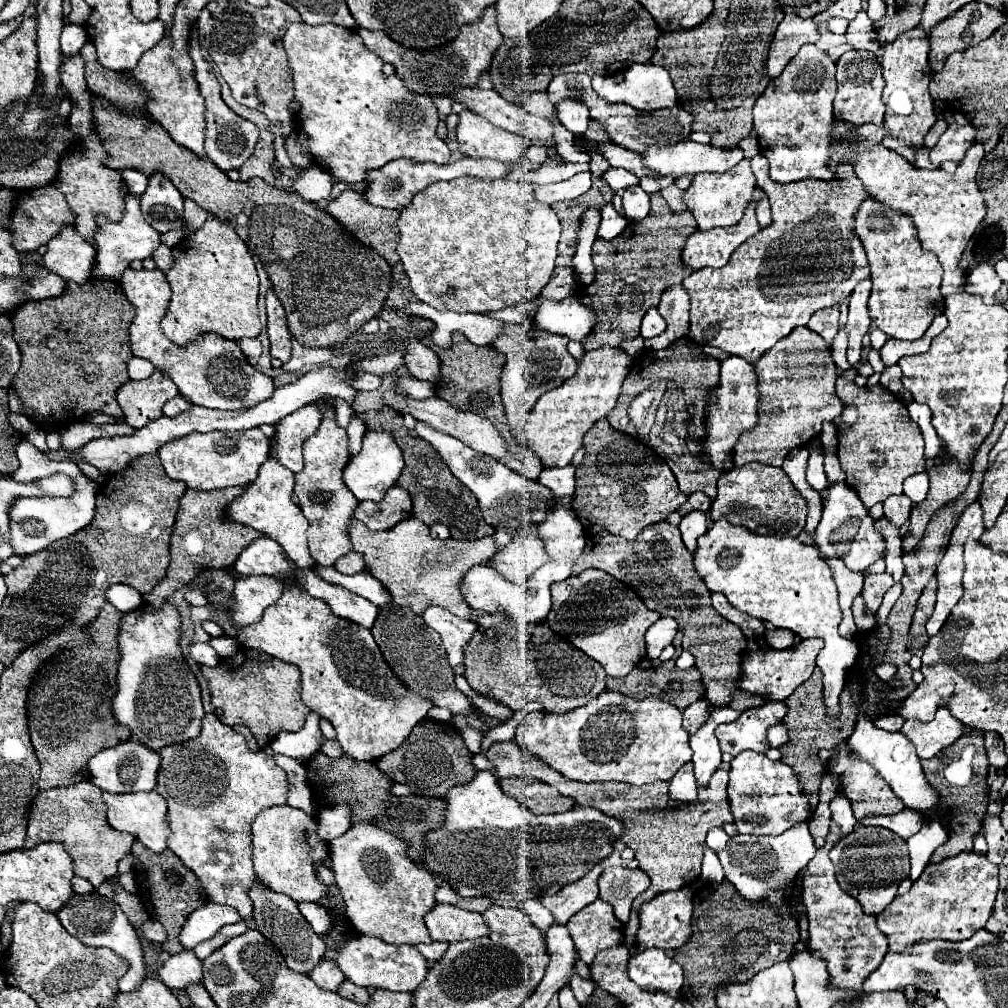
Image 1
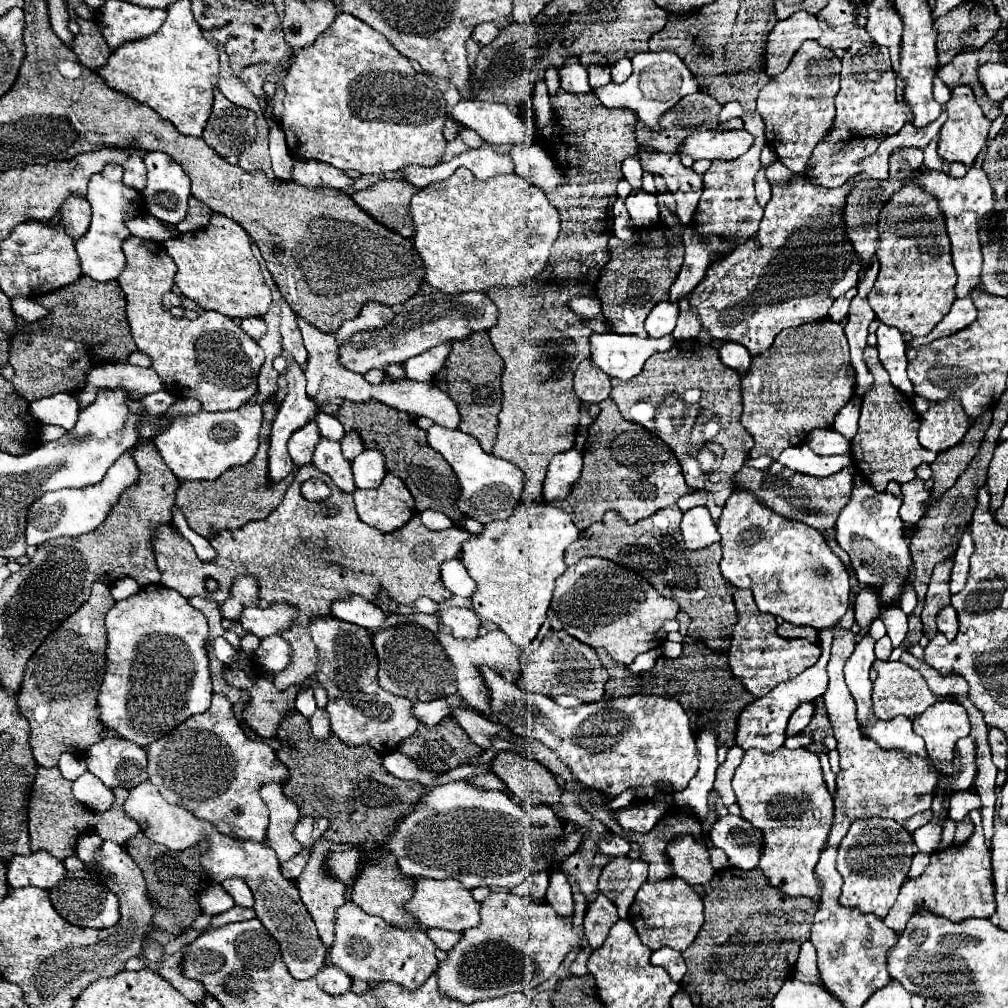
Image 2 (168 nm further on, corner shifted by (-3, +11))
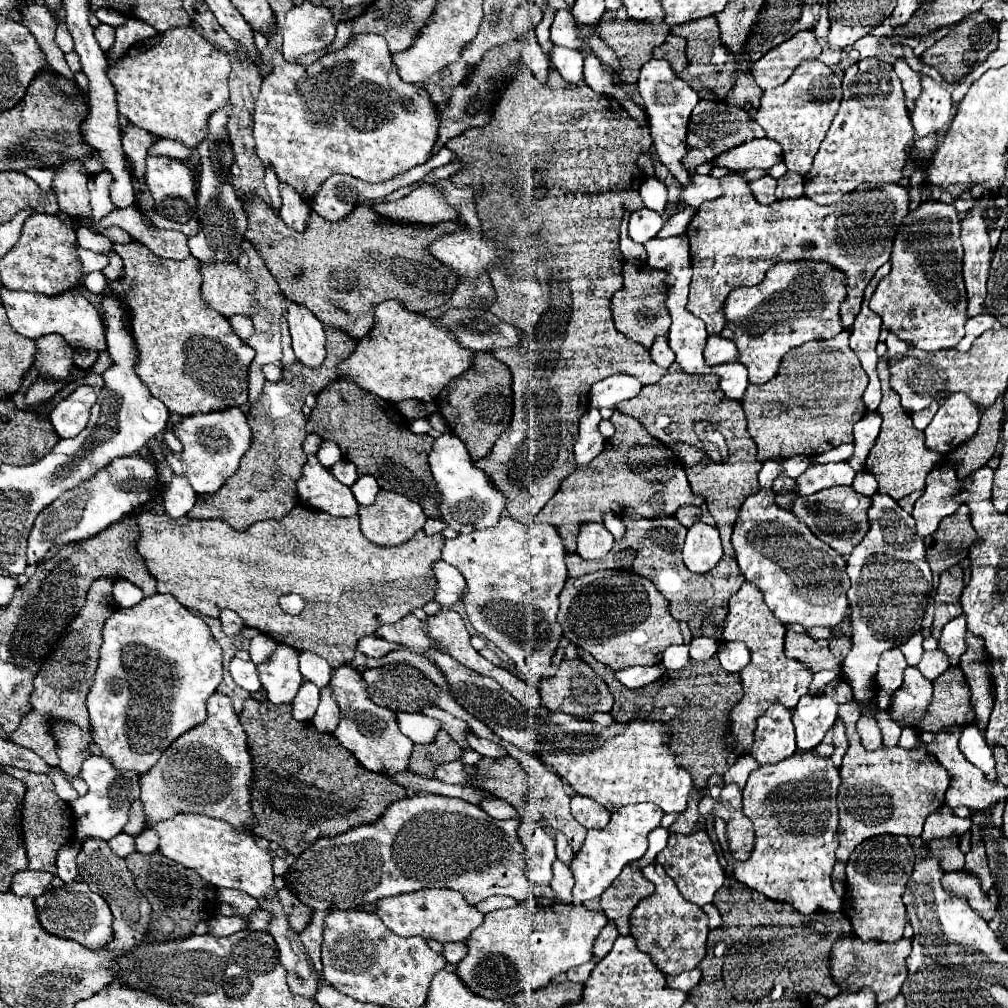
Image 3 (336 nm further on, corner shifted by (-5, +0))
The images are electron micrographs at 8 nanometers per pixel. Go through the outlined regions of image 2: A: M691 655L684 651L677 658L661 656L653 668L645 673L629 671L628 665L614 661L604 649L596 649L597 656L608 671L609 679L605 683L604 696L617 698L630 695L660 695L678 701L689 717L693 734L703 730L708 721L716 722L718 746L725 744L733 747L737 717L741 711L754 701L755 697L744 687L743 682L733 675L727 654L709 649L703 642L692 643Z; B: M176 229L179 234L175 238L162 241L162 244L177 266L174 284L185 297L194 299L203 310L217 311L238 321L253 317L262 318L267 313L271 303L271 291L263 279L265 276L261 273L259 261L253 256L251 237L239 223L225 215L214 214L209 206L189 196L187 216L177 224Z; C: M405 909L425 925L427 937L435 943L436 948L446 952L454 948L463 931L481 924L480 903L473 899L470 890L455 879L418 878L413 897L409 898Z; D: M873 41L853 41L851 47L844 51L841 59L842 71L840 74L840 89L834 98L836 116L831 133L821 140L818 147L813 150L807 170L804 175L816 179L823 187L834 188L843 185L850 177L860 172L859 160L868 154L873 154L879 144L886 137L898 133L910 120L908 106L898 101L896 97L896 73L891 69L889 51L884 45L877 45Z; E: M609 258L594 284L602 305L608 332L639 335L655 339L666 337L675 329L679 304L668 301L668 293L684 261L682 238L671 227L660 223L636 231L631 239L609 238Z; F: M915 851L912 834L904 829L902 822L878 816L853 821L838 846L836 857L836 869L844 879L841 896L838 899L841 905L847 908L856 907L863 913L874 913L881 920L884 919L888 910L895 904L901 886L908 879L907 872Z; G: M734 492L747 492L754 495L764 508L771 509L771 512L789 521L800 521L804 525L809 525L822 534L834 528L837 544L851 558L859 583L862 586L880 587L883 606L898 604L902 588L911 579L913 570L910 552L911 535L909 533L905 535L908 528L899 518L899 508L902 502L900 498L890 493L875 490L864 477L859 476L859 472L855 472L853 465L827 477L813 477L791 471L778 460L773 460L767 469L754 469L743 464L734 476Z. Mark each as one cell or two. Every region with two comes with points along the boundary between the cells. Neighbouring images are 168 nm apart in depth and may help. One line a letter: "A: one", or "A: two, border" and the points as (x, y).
A: one
B: two, border (213, 213), (201, 228), (179, 234)
C: two, border (426, 928), (438, 927), (458, 931), (461, 934)
D: one
E: two, border (667, 301), (662, 300), (658, 302), (645, 317), (643, 328), (648, 335)
F: one
G: two, border (855, 472), (851, 478), (850, 495), (838, 511), (834, 527)

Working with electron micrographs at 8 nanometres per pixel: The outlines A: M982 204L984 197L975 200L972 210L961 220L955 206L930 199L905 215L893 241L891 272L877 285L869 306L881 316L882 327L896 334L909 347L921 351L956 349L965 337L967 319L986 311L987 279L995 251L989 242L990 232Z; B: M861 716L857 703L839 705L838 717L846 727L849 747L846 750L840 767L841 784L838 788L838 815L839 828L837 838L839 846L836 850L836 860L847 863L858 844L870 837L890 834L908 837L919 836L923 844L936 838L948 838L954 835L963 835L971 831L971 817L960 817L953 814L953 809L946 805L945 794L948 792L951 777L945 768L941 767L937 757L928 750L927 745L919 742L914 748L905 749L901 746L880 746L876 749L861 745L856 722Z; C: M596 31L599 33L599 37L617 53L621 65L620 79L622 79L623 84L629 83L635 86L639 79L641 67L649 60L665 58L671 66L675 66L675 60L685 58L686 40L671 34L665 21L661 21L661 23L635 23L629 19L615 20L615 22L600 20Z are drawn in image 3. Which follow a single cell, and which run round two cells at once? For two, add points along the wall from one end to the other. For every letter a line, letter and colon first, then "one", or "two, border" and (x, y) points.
A: two, border (960, 220), (959, 238), (963, 249), (961, 270), (967, 297), (965, 312), (968, 317)
B: two, border (945, 805), (943, 804), (925, 819), (920, 836)
C: two, border (669, 32), (664, 40), (651, 52), (652, 58)

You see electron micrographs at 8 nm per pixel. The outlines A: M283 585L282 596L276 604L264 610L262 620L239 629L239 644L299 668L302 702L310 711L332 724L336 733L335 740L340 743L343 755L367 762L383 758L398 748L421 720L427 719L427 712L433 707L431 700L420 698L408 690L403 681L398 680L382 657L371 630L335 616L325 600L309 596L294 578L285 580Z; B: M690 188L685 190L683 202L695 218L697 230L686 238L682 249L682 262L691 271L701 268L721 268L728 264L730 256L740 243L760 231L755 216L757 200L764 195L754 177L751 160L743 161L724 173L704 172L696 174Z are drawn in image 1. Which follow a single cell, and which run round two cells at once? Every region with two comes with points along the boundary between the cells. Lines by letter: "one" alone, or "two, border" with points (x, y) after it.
A: one
B: two, border (756, 186), (743, 216), (736, 223), (726, 228), (719, 226), (697, 229)

